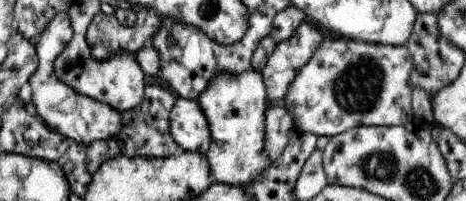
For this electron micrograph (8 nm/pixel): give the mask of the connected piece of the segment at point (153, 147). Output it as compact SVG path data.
M145 86L139 106L122 112L121 132L115 136L121 154L128 157L167 158L184 153L183 148L175 142L169 133L169 116L176 97L175 93L162 86Z

